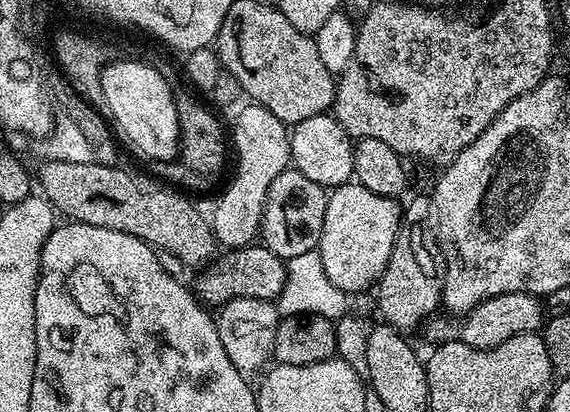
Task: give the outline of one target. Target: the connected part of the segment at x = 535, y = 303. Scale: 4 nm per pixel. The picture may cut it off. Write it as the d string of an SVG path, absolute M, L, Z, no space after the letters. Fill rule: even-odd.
M525 291L502 293L498 297L490 297L463 316L460 324L451 323L448 319L432 317L427 320L428 335L435 341L456 341L470 345L474 349L490 349L502 345L502 341L510 341L510 337L518 337L522 333L536 333L546 322L541 296L531 295Z

